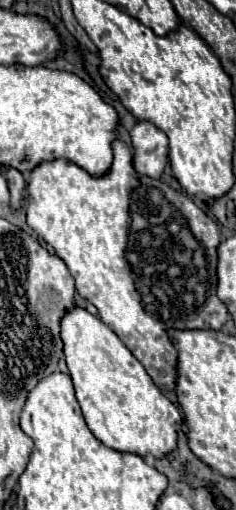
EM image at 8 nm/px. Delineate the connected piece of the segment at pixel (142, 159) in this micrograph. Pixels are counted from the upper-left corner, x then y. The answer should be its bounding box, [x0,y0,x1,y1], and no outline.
[131,120,169,178]

